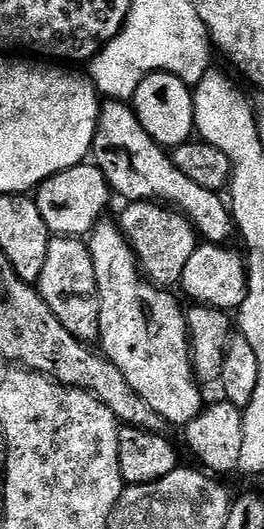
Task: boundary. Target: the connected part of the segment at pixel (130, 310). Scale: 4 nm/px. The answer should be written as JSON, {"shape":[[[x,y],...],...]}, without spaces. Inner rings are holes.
{"shape":[[[101,221],[92,228],[86,239],[88,252],[94,261],[94,277],[96,278],[96,298],[100,301],[100,338],[99,350],[105,359],[110,360],[126,377],[130,389],[162,417],[165,424],[172,423],[177,429],[188,426],[194,417],[198,417],[206,406],[206,400],[200,396],[201,384],[192,370],[192,356],[188,341],[188,320],[185,308],[180,308],[178,300],[167,290],[153,285],[142,274],[138,260],[132,250],[131,243],[124,238],[115,222]]]}

